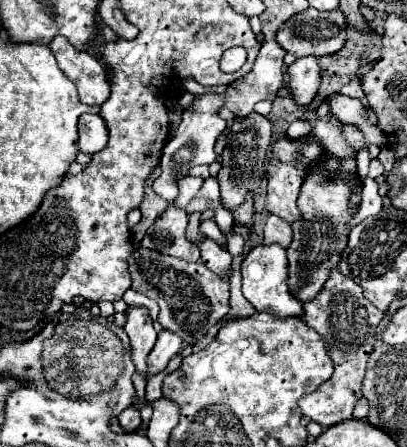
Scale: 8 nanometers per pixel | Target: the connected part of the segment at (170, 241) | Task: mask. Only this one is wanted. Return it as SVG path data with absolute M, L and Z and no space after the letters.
M169 206L155 224L147 230L145 238L141 240L141 246L157 250L161 254L169 254L187 262L199 260L199 248L185 238L187 230L187 212L175 206Z

